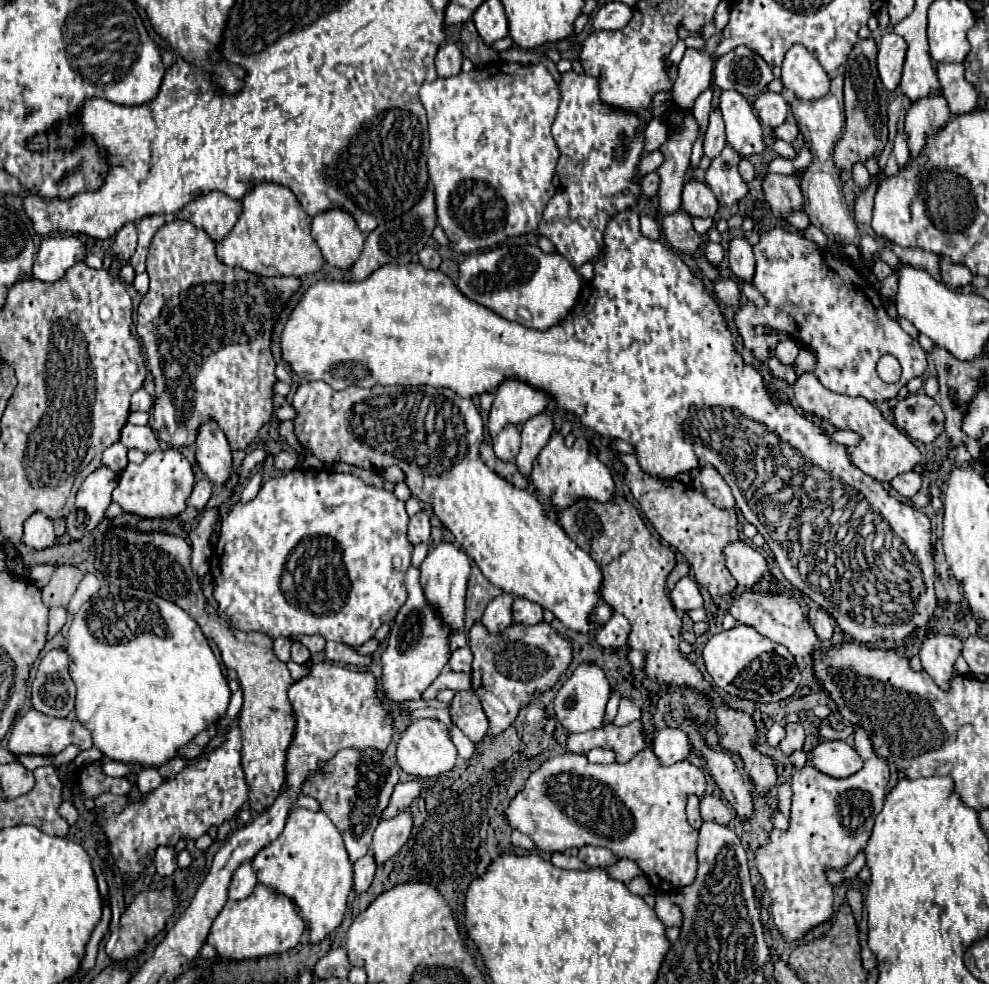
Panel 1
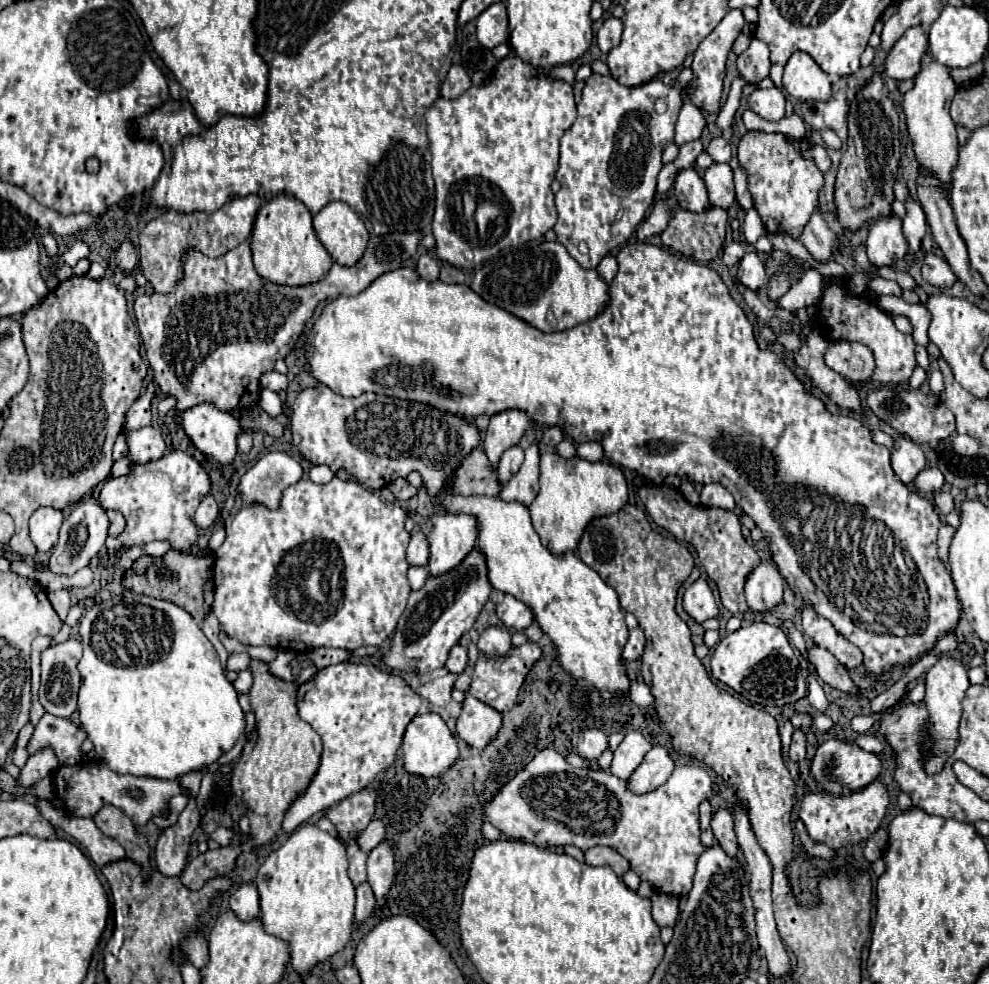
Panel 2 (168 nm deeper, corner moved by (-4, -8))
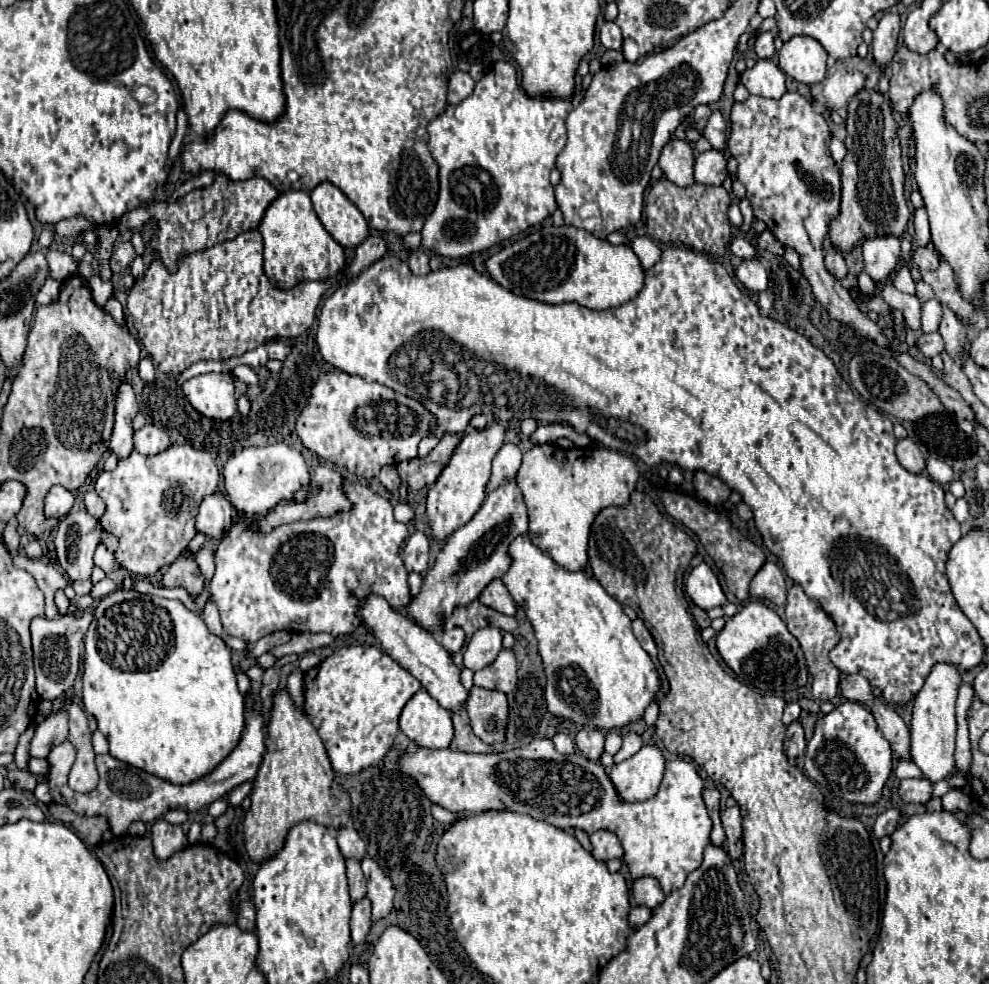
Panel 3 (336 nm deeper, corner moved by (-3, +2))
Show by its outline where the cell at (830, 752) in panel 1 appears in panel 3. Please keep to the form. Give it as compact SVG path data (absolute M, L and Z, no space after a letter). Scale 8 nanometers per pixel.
M844 702L816 722L814 736L806 746L804 772L808 774L808 778L812 782L830 790L838 798L844 798L850 802L862 802L862 804L876 802L882 796L882 788L892 772L892 748L890 748L888 740L882 736L880 728L876 726L876 720L872 718L870 710L866 710L858 702Z

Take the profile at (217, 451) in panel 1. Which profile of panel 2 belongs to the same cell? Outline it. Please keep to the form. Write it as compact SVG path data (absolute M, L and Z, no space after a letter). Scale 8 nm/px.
M195 404L183 412L183 428L213 466L233 462L241 426L231 412L221 412L213 404Z

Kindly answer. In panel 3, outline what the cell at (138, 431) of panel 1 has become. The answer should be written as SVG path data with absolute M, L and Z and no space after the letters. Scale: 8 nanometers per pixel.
M146 424L144 428L134 432L134 450L140 454L146 454L146 456L158 454L168 446L170 446L168 434L154 424Z

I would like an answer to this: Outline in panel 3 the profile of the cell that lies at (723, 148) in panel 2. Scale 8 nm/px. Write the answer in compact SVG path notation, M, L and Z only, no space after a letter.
M712 112L704 128L704 138L712 144L714 150L722 150L726 144L726 122L720 112Z

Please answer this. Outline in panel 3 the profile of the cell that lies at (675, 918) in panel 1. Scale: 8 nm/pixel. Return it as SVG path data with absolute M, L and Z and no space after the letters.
M656 878L634 880L634 888L632 888L632 902L634 904L654 910L664 902L664 898L666 898L666 894L662 892L660 882Z

